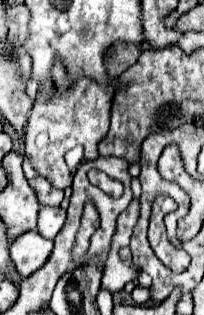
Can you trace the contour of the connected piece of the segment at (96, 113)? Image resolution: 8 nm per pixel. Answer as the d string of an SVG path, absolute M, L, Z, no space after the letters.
M61 62L53 66L53 78L57 80L59 90L55 94L37 96L25 130L25 154L31 158L37 176L47 178L53 188L65 190L67 186L71 186L71 170L63 158L67 150L83 146L83 160L99 158L97 144L109 132L109 110L113 102L113 90L89 78L81 78L73 88L65 88L65 68Z

